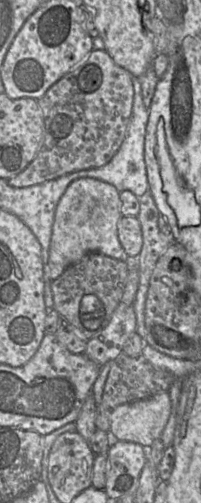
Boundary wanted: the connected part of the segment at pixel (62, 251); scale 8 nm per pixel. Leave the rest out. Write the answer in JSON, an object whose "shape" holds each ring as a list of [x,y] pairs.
{"shape":[[[79,178],[70,183],[55,210],[48,259],[51,281],[89,253],[127,260],[117,234],[117,223],[122,216],[119,193],[113,185],[93,178]]]}

